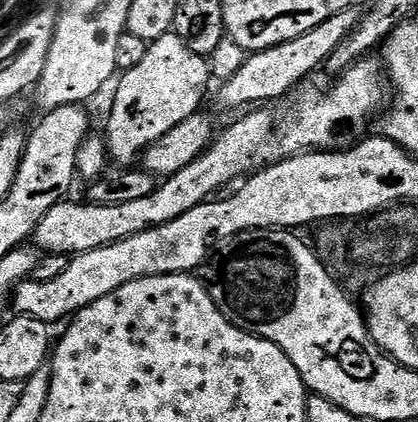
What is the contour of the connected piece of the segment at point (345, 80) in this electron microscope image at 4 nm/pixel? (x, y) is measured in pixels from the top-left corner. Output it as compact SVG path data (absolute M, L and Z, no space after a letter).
M362 59L355 65L350 65L343 73L334 78L335 81L328 89L318 89L312 83L304 84L294 90L286 98L287 105L278 106L280 117L274 113L274 108L259 107L254 111L247 111L242 114L240 121L235 121L227 130L220 132L207 148L189 167L177 171L169 178L160 180L156 184L153 195L144 195L142 199L136 199L130 203L120 205L92 205L86 200L71 201L64 199L57 202L46 214L37 226L33 236L33 245L36 250L48 253L66 253L74 255L85 251L97 251L97 247L109 247L121 239L129 239L133 235L141 235L141 231L149 231L153 227L161 227L181 215L185 211L193 211L193 207L210 201L216 196L218 189L226 187L230 181L238 182L248 175L267 168L268 165L276 165L285 157L294 157L296 153L308 151L334 151L337 149L349 149L352 145L364 140L368 136L367 120L380 112L384 106L383 85L385 89L385 69L378 60Z

